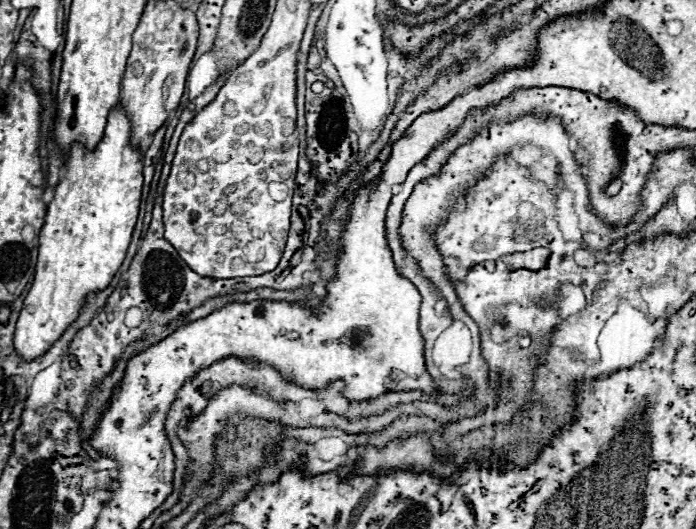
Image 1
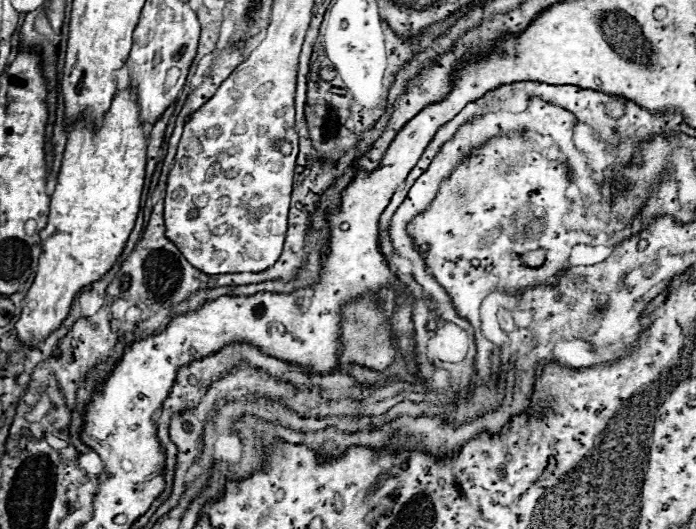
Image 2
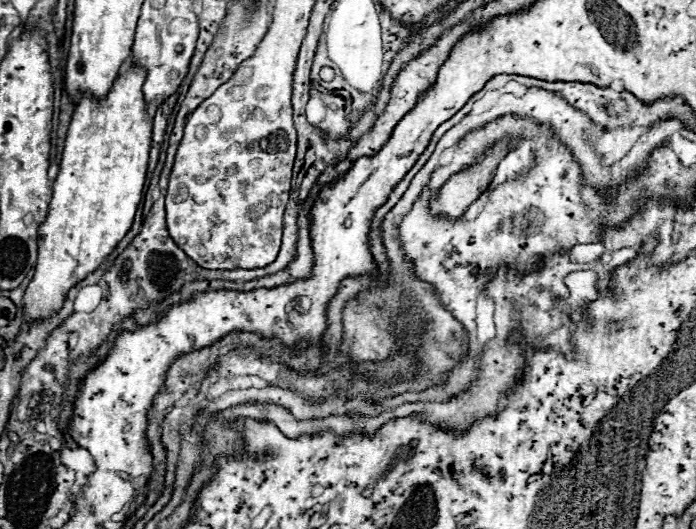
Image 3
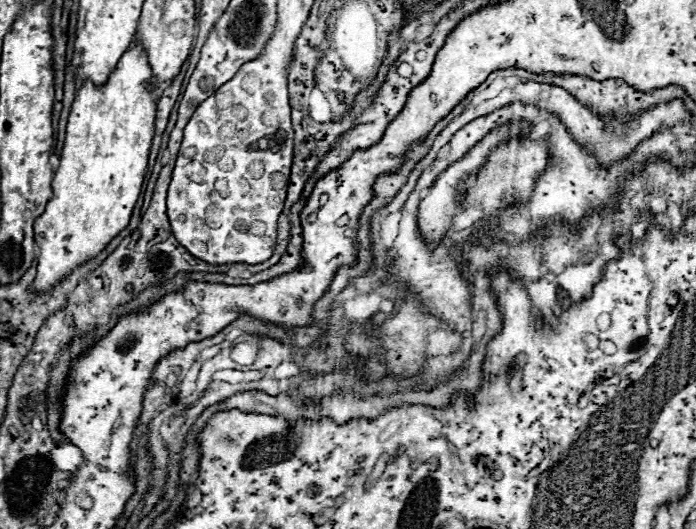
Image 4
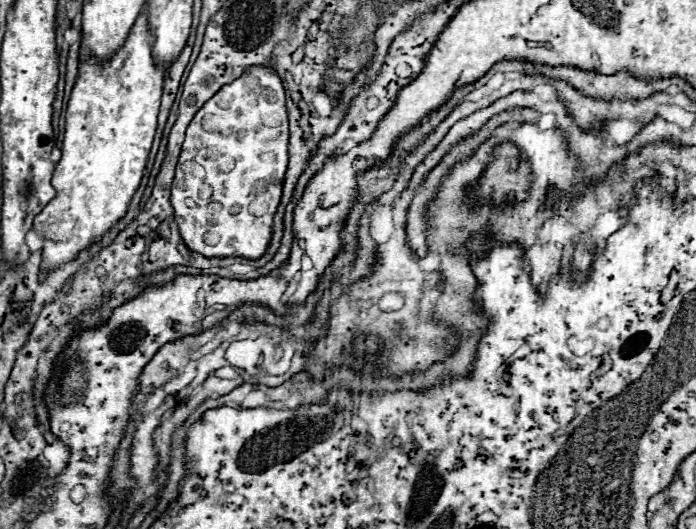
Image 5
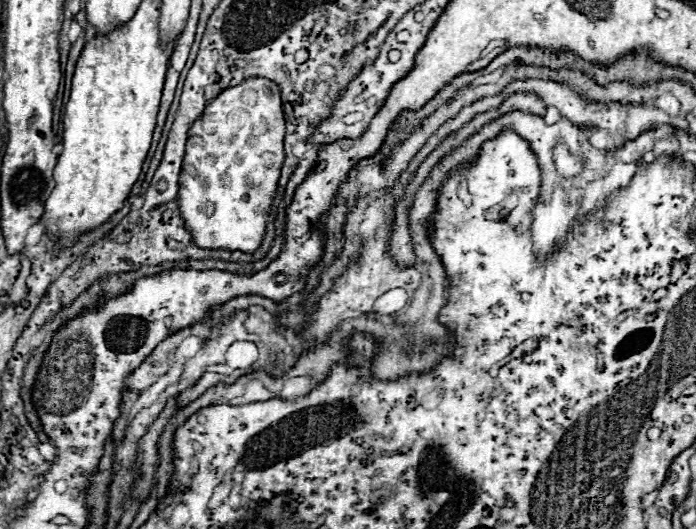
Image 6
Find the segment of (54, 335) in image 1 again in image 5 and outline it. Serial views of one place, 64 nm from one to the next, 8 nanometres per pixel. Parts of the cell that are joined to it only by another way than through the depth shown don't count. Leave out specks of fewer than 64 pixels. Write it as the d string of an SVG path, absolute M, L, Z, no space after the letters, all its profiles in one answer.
M144 14L138 16L124 46L114 54L110 62L106 62L104 66L96 60L80 64L78 78L66 110L62 158L56 164L52 176L56 198L50 200L48 206L34 218L34 230L40 232L42 238L46 238L42 246L42 272L50 272L50 268L60 268L62 264L68 264L70 260L74 260L74 256L78 256L78 252L98 242L126 216L132 196L144 176L146 160L154 140L162 84L164 72L152 60L152 34L148 32Z

